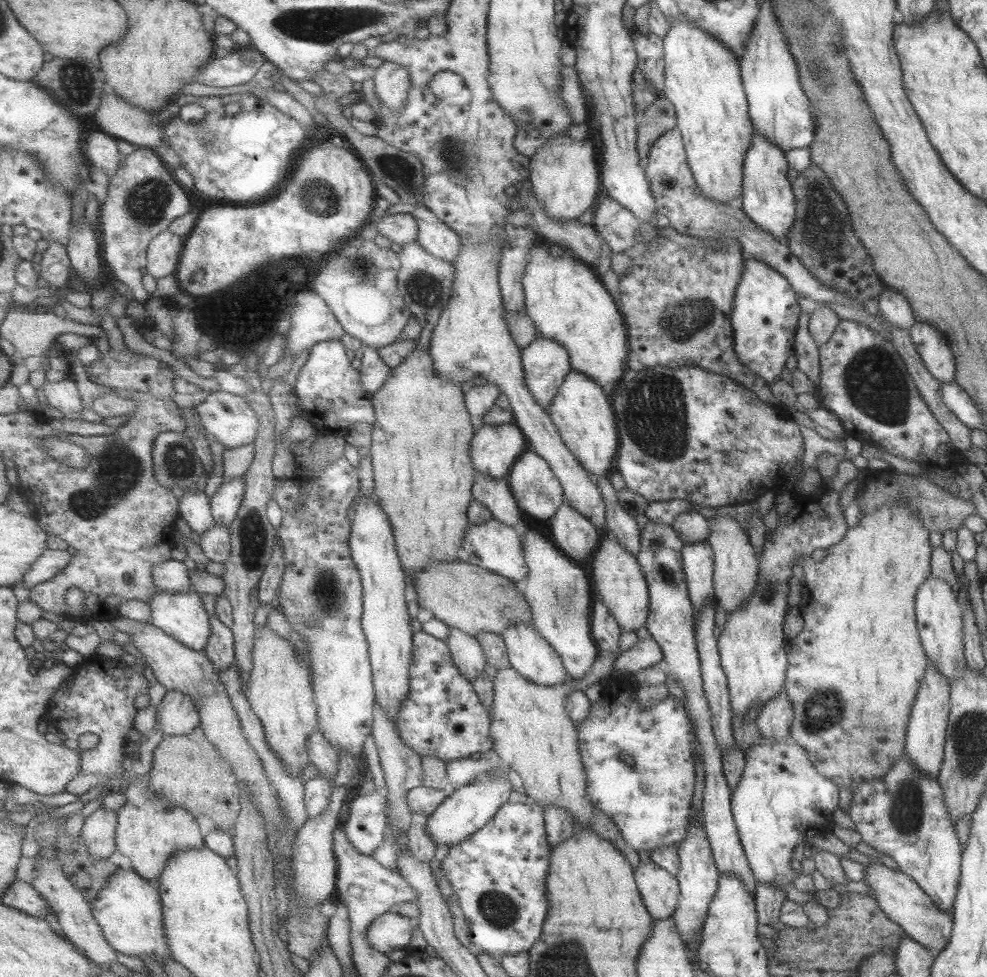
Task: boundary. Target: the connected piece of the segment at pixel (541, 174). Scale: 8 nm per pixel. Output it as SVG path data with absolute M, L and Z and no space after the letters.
M561 134L557 138L550 139L550 142L533 156L533 176L529 184L539 196L547 214L554 220L578 220L594 204L598 196L598 188L600 188L600 170L594 158L594 142L591 136L580 141L569 137L569 134Z

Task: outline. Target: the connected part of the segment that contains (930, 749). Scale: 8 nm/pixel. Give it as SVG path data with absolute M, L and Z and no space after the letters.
M930 664L919 684L919 691L912 707L907 728L905 755L915 764L915 768L932 778L937 778L943 765L950 709L950 683L935 666Z

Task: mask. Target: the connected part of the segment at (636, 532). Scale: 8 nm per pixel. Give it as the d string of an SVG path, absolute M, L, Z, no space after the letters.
M594 476L593 480L601 489L605 503L608 505L606 533L609 536L616 536L618 542L622 542L622 545L626 546L626 549L630 550L634 557L637 557L640 553L641 530L638 528L636 518L630 517L628 512L624 511L609 477Z

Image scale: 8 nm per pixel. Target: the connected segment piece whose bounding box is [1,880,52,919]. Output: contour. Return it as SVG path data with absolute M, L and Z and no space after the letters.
M22 880L10 886L1 901L43 919L46 918L48 910L52 909L49 900L33 884Z

